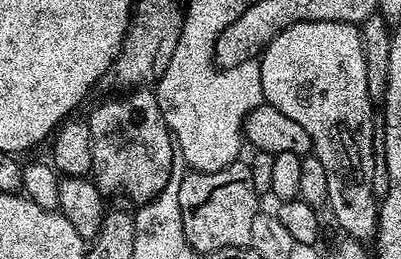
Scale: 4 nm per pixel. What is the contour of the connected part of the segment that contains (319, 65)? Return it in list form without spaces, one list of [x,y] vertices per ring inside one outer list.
[[[300,21],[291,27],[287,27],[283,31],[279,31],[279,35],[275,35],[275,39],[271,39],[265,46],[259,57],[261,68],[262,95],[264,104],[275,107],[290,119],[295,119],[296,123],[311,135],[311,143],[313,144],[312,156],[319,159],[319,163],[323,163],[323,167],[327,170],[327,195],[329,203],[328,212],[333,212],[333,217],[337,220],[339,228],[345,232],[346,238],[362,243],[369,243],[377,236],[377,210],[379,208],[379,198],[373,193],[372,180],[375,176],[375,143],[372,139],[372,119],[375,112],[375,103],[369,97],[367,91],[367,59],[363,53],[363,39],[361,38],[360,28],[351,23],[331,23],[330,21]]]

